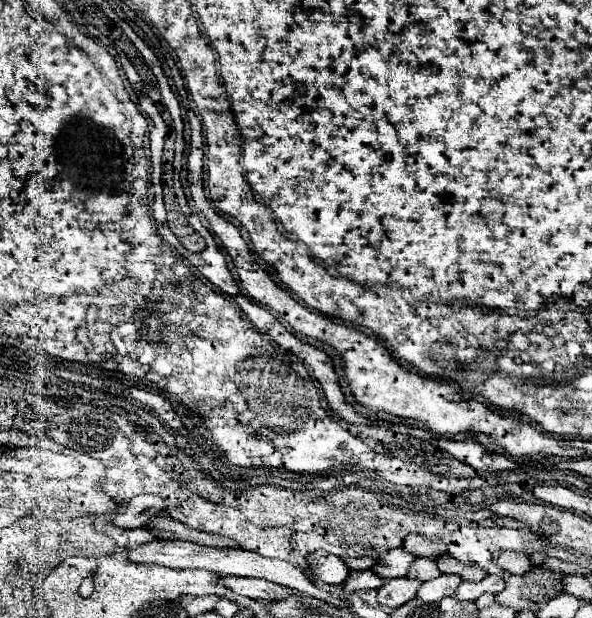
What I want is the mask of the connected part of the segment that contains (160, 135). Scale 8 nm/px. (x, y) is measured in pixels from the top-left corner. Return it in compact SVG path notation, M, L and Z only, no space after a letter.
M150 117L152 129L150 129L150 149L152 149L152 161L160 165L162 161L162 149L164 149L164 137L168 133L162 117Z

